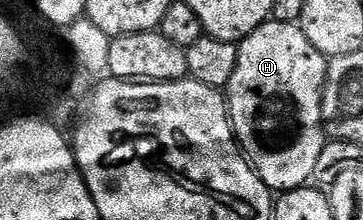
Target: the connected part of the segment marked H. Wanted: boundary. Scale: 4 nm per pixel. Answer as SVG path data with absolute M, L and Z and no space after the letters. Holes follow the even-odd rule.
M269 19L259 24L245 40L239 41L238 66L226 89L228 117L232 119L232 131L236 134L237 144L256 169L260 181L273 193L293 192L295 188L305 187L312 180L318 154L322 154L326 143L326 133L322 127L322 102L327 77L328 60L313 46L310 38L306 38L299 23L287 24ZM280 104L286 111L292 112L296 128L288 128L287 122L280 120Z

